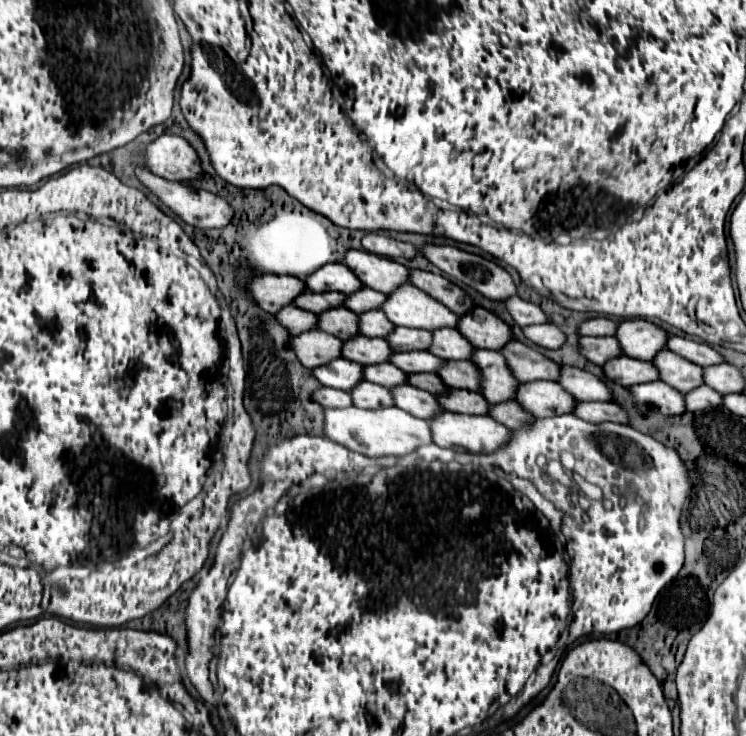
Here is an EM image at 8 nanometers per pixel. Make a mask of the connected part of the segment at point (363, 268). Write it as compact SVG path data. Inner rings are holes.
M360 250L346 252L346 266L354 270L354 274L362 280L364 286L384 294L392 294L410 278L410 270L406 266L390 258L382 258Z

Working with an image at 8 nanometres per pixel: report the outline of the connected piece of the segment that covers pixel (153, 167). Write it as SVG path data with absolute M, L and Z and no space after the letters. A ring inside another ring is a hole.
M164 134L146 148L146 166L152 174L166 180L198 180L202 178L202 162L182 136Z

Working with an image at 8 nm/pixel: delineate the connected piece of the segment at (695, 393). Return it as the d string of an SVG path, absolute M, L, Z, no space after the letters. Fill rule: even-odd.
M700 386L686 394L686 408L688 410L704 410L710 406L722 406L722 394L710 386Z

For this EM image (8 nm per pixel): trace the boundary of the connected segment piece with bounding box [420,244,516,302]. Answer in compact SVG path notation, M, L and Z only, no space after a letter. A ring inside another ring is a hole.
M426 244L422 250L420 250L434 266L438 266L446 276L450 276L452 280L464 284L464 286L470 286L474 288L476 292L484 294L486 298L490 300L508 300L512 296L516 296L516 284L512 280L512 276L502 268L498 266L494 260L488 260L488 258L482 258L478 254L470 254L470 252L464 252L456 246L432 246L432 244Z

